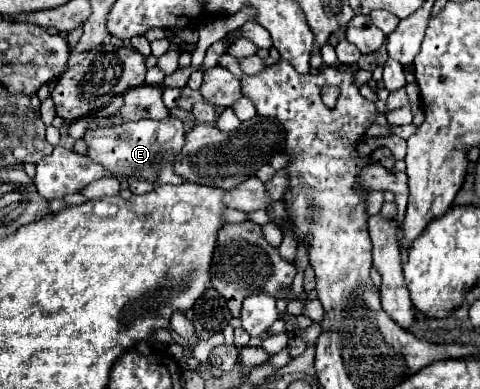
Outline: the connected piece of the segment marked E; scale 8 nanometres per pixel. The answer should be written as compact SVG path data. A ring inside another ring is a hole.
M164 118L164 120L124 122L120 126L100 130L86 130L86 136L82 140L88 142L88 158L106 166L108 170L124 172L128 176L132 194L146 194L158 184L184 182L172 170L172 162L184 146L184 134L186 132L180 120Z

